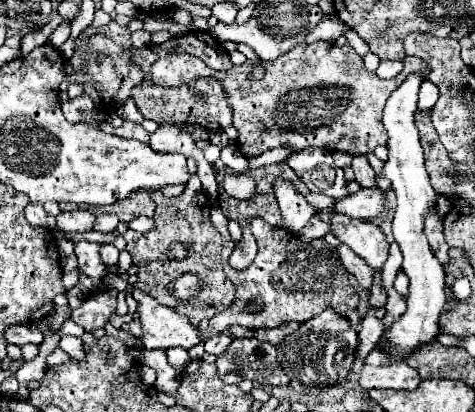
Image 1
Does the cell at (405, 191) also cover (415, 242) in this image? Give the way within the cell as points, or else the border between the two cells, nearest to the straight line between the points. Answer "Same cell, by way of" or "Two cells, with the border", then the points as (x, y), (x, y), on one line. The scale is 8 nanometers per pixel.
Same cell, by way of (404, 217)

